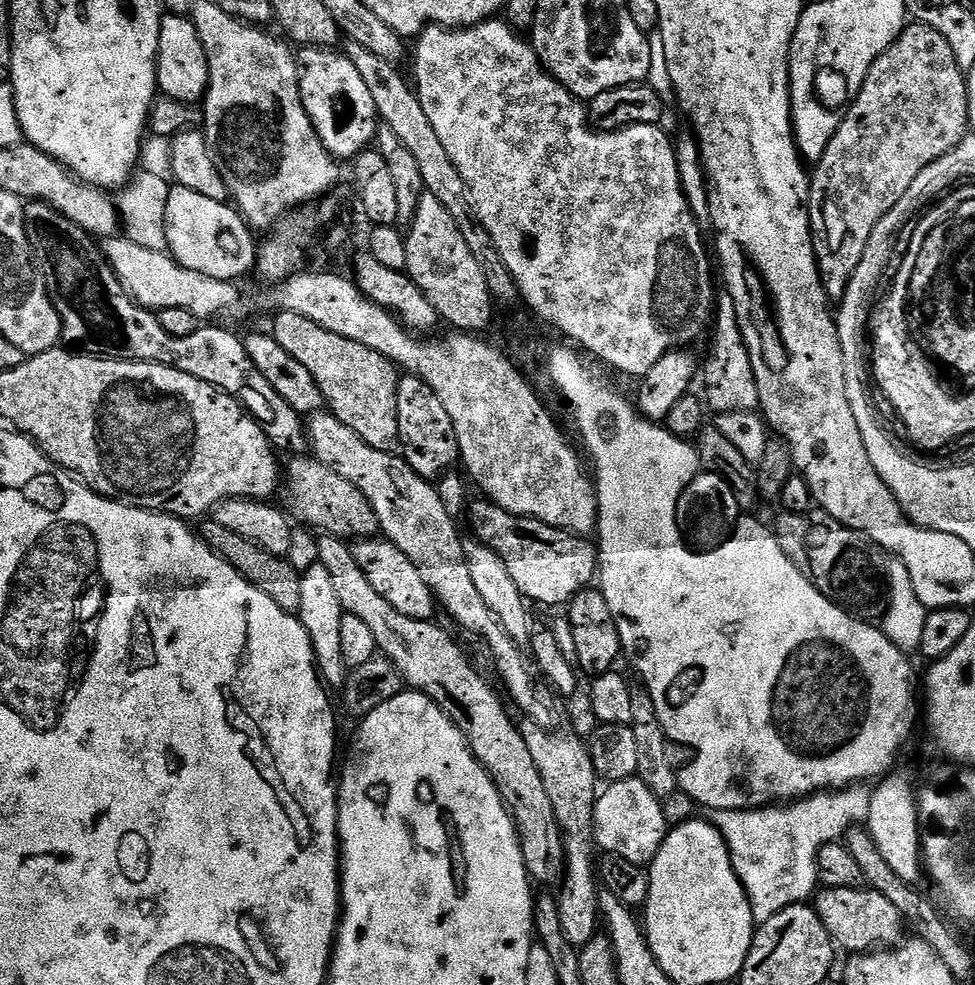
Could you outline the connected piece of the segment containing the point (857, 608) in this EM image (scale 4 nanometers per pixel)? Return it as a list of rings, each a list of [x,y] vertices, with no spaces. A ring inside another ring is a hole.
[[[815,511],[782,513],[776,520],[776,528],[774,527],[776,541],[782,546],[786,558],[790,558],[796,569],[826,598],[839,604],[845,612],[852,613],[858,620],[880,622],[884,619],[889,605],[886,564],[880,549],[861,532],[838,522],[829,512]]]

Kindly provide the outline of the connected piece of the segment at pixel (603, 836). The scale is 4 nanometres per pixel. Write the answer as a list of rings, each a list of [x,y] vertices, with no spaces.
[[[638,778],[614,781],[604,789],[597,795],[592,815],[595,847],[601,853],[624,858],[634,865],[651,865],[670,831],[663,803]]]

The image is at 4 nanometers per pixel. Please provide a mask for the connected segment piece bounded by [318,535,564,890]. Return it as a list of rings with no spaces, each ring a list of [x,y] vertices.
[[[326,535],[319,539],[318,563],[326,566],[330,573],[338,602],[342,602],[345,613],[362,618],[370,634],[374,634],[379,655],[394,662],[401,681],[409,689],[426,693],[456,724],[478,763],[496,783],[498,794],[512,816],[522,850],[522,862],[529,877],[537,885],[545,884],[548,887],[545,889],[555,889],[564,878],[564,833],[554,814],[554,802],[550,802],[550,794],[546,794],[542,774],[538,774],[538,766],[534,766],[530,746],[526,746],[524,733],[518,724],[516,728],[511,714],[504,709],[505,701],[498,695],[497,689],[492,689],[480,677],[479,670],[436,622],[398,614],[398,610],[394,610],[394,606],[390,606],[390,602],[386,602],[374,586],[370,586],[366,574],[358,570],[349,541]]]

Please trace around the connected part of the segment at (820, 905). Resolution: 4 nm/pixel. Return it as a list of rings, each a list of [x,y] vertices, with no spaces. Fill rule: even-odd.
[[[821,887],[814,896],[814,907],[822,926],[830,934],[837,949],[845,948],[848,954],[871,954],[888,950],[901,943],[906,932],[904,919],[887,898],[882,898],[873,888],[826,888]]]

